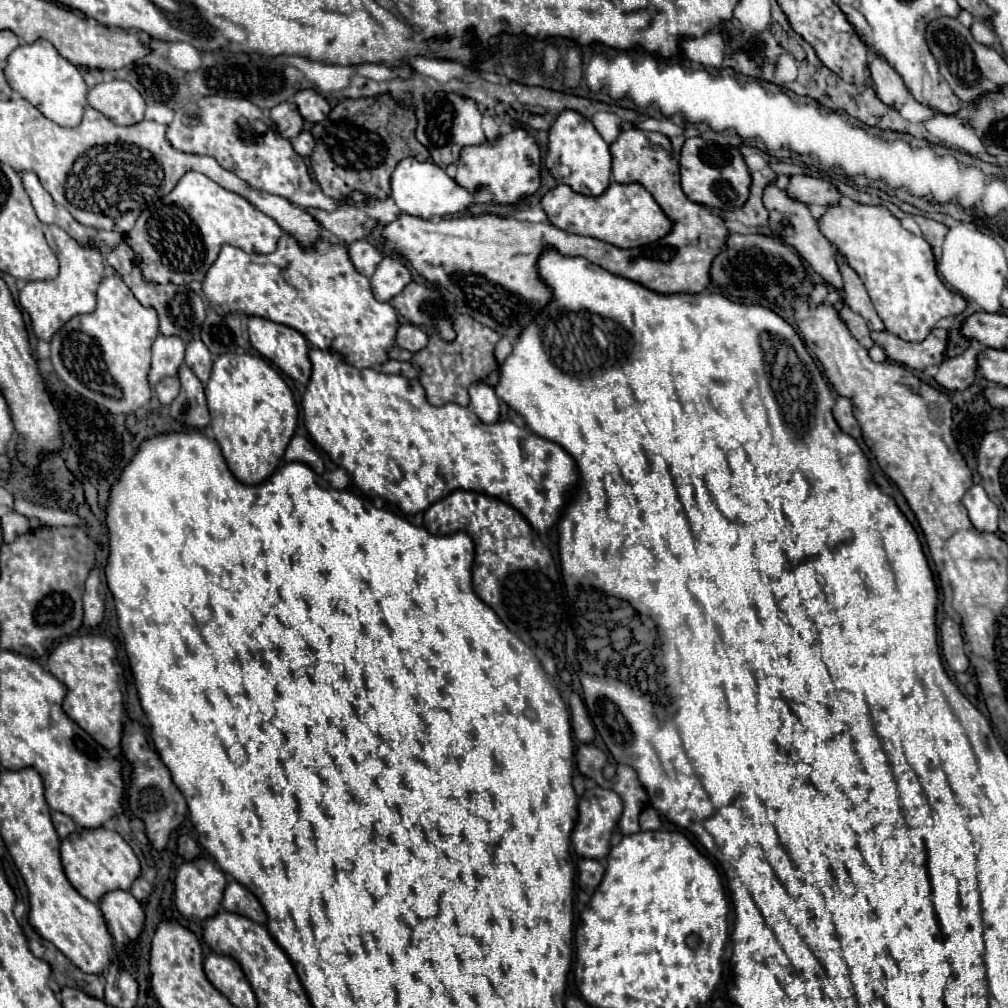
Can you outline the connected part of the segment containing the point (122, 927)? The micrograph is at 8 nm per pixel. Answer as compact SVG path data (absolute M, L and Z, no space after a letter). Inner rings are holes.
M110 891L100 899L100 909L108 921L116 943L130 947L144 931L144 909L128 891Z

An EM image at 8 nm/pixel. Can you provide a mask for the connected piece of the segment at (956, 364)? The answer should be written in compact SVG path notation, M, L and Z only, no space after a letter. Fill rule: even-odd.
M968 347L962 355L944 361L936 373L936 381L946 389L966 389L976 379L980 349Z

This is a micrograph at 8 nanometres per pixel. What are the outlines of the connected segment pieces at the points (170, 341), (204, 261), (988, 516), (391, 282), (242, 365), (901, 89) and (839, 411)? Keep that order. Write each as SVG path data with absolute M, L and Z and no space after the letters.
M158 335L152 345L152 369L150 369L150 385L154 387L162 377L178 373L178 367L184 363L186 341L182 337L166 337Z
M188 171L178 185L162 197L162 205L146 209L124 241L136 255L144 277L154 283L192 283L202 281L218 259L222 245L234 245L248 253L272 253L282 235L278 223L256 209L238 193L226 191L206 175Z
M978 483L978 485L972 485L964 499L962 499L962 505L966 507L968 511L968 517L972 521L972 525L978 529L978 531L988 531L988 533L996 533L998 531L998 507L988 499L984 487Z
M384 257L378 263L376 273L370 277L372 293L378 301L390 301L410 281L412 281L412 275L410 275L408 267L400 259L394 259L394 257Z
M226 353L214 361L206 399L214 437L234 477L246 485L268 479L280 465L298 420L298 405L278 371L258 355Z
M876 55L876 59L870 65L870 73L872 73L878 99L894 109L900 109L900 105L908 99L908 89L902 77L898 75L898 71L890 63L886 63L882 57Z
M838 397L838 399L836 399L836 405L834 405L834 409L832 409L832 413L834 413L834 419L836 419L836 423L840 425L840 429L842 429L844 433L852 435L854 439L860 437L860 427L858 427L858 423L856 423L856 419L854 419L852 401L850 401L850 399Z

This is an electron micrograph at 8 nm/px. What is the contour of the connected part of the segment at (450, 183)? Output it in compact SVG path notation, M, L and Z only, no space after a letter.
M406 157L398 163L398 167L392 173L392 199L402 209L402 213L432 219L432 217L446 217L456 215L464 211L472 201L476 193L460 187L454 179L446 175L446 171L432 161L416 161L414 157Z

